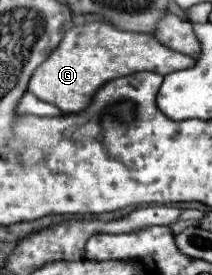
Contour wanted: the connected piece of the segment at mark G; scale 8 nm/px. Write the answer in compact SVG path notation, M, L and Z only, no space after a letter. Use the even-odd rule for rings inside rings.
M90 21L88 25L74 25L66 31L62 43L34 71L28 83L28 91L32 91L42 101L56 105L64 113L80 113L88 109L94 93L106 81L138 71L154 71L160 75L168 75L176 69L190 69L194 63L196 61L192 57L168 49L154 35L120 31L110 23Z

